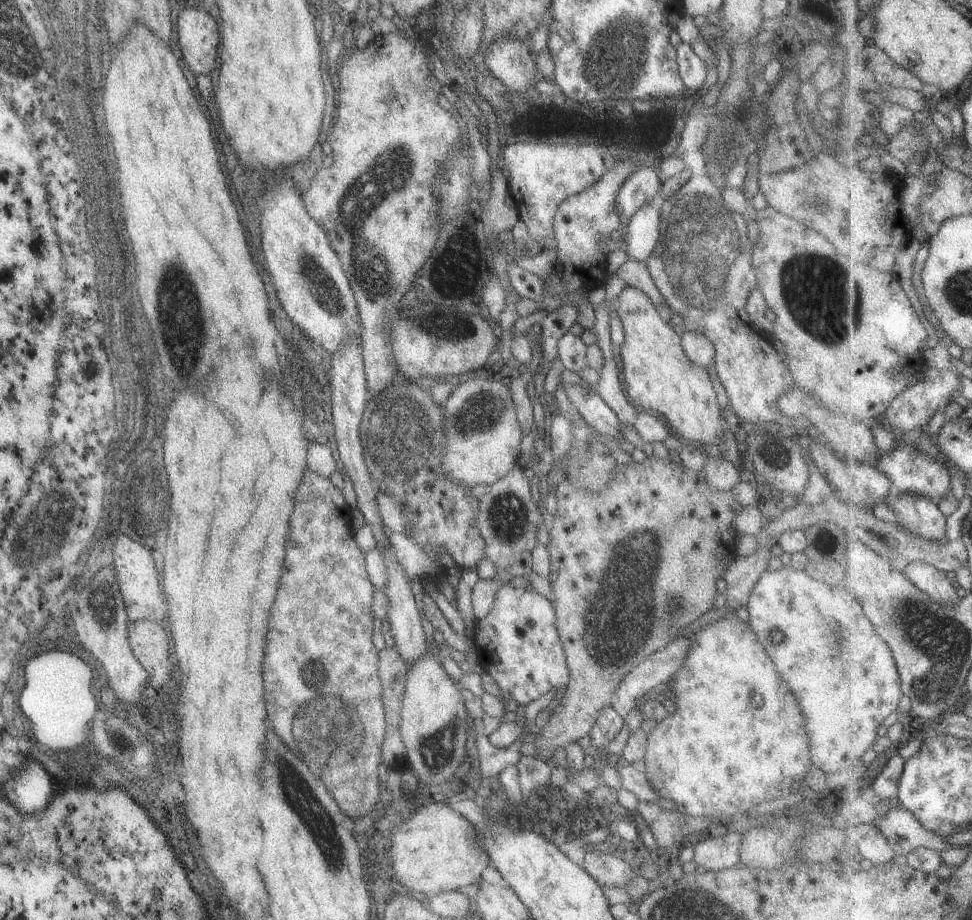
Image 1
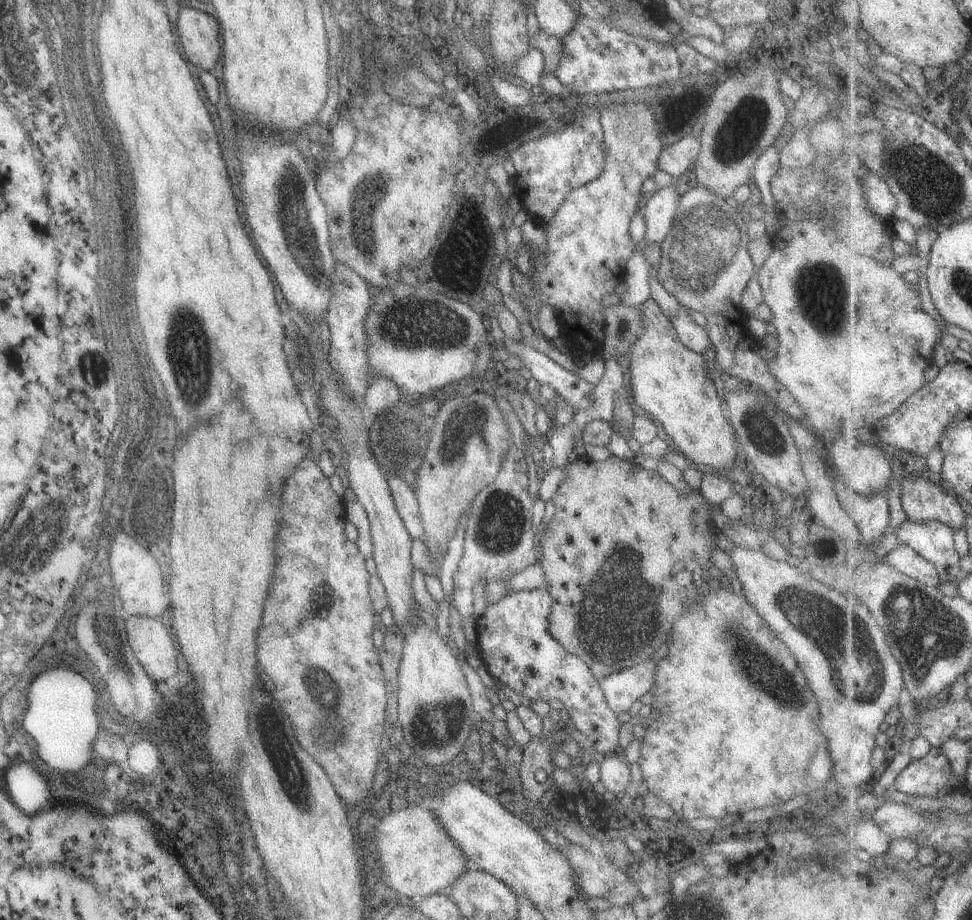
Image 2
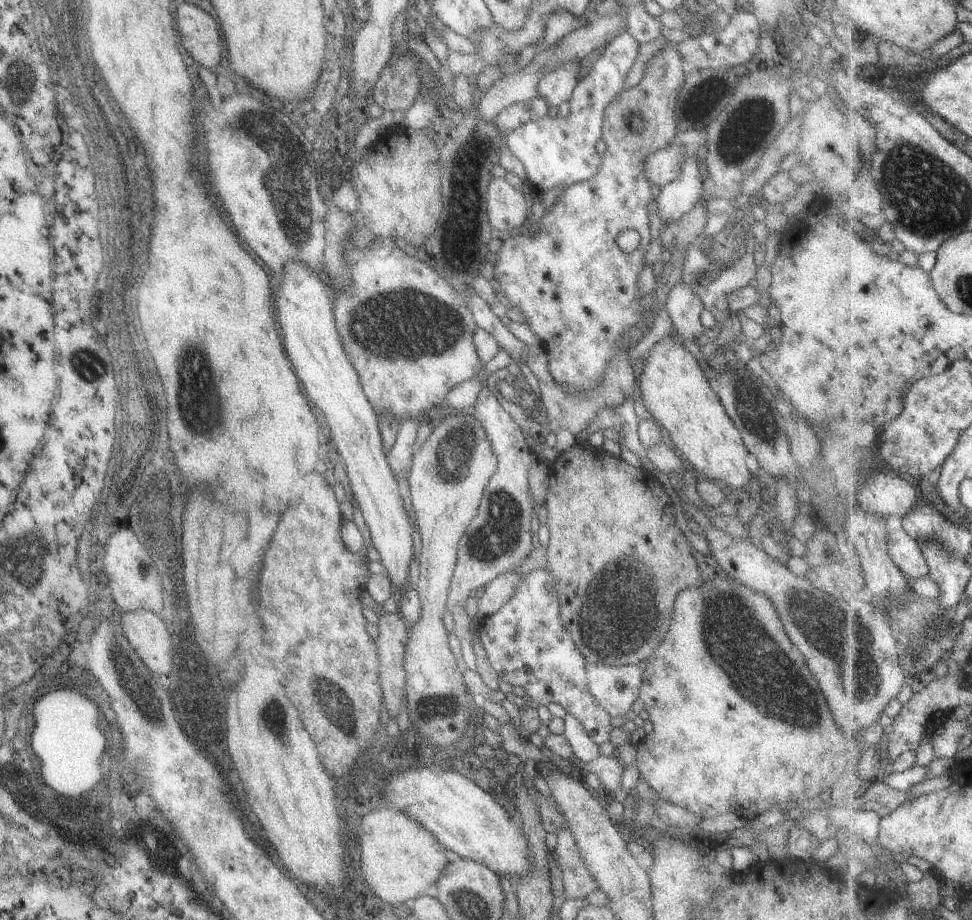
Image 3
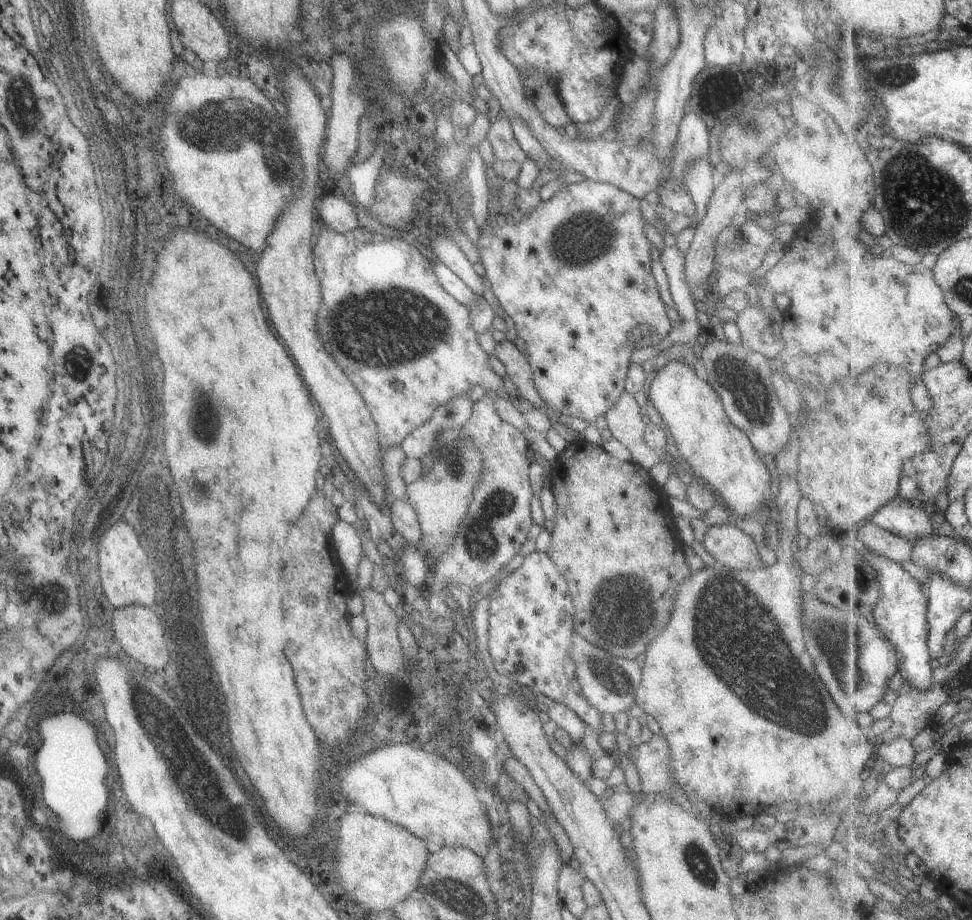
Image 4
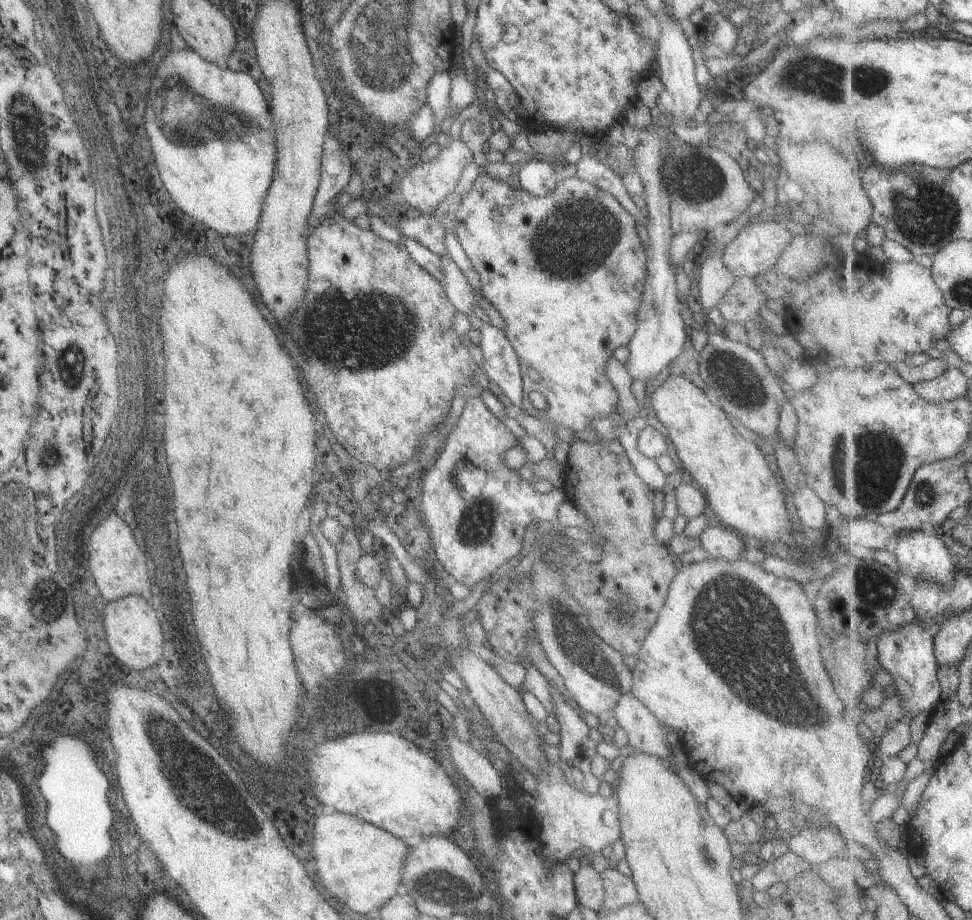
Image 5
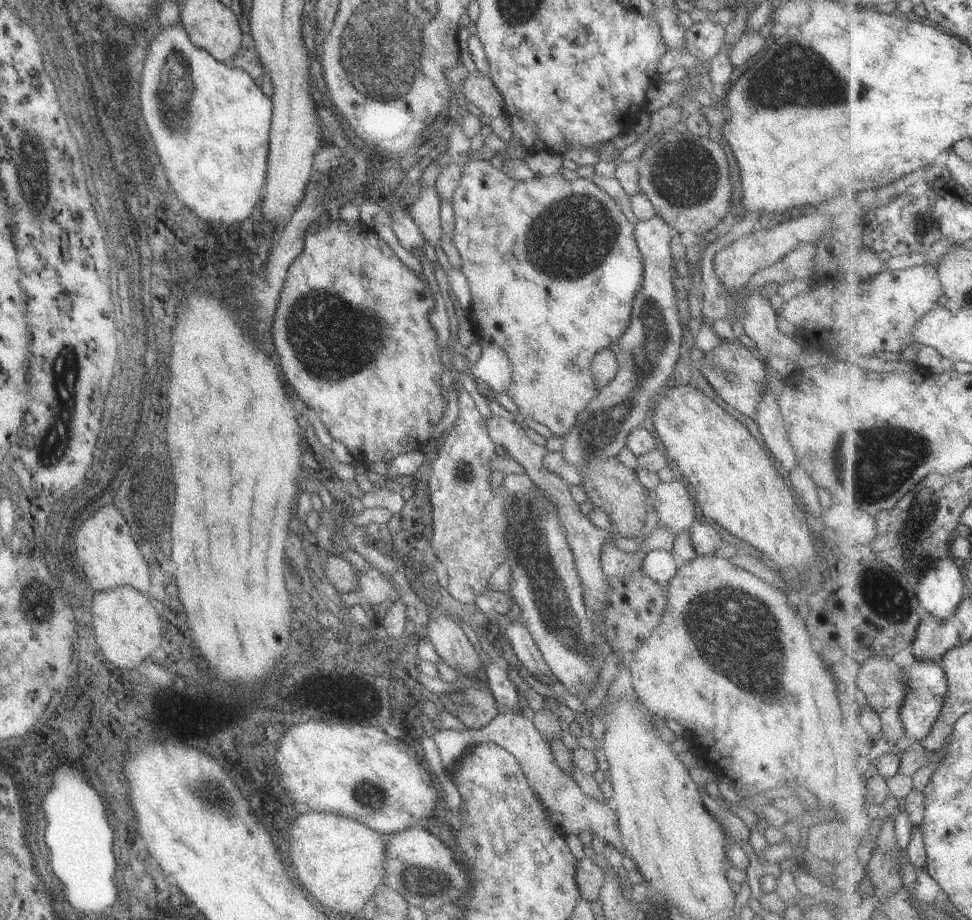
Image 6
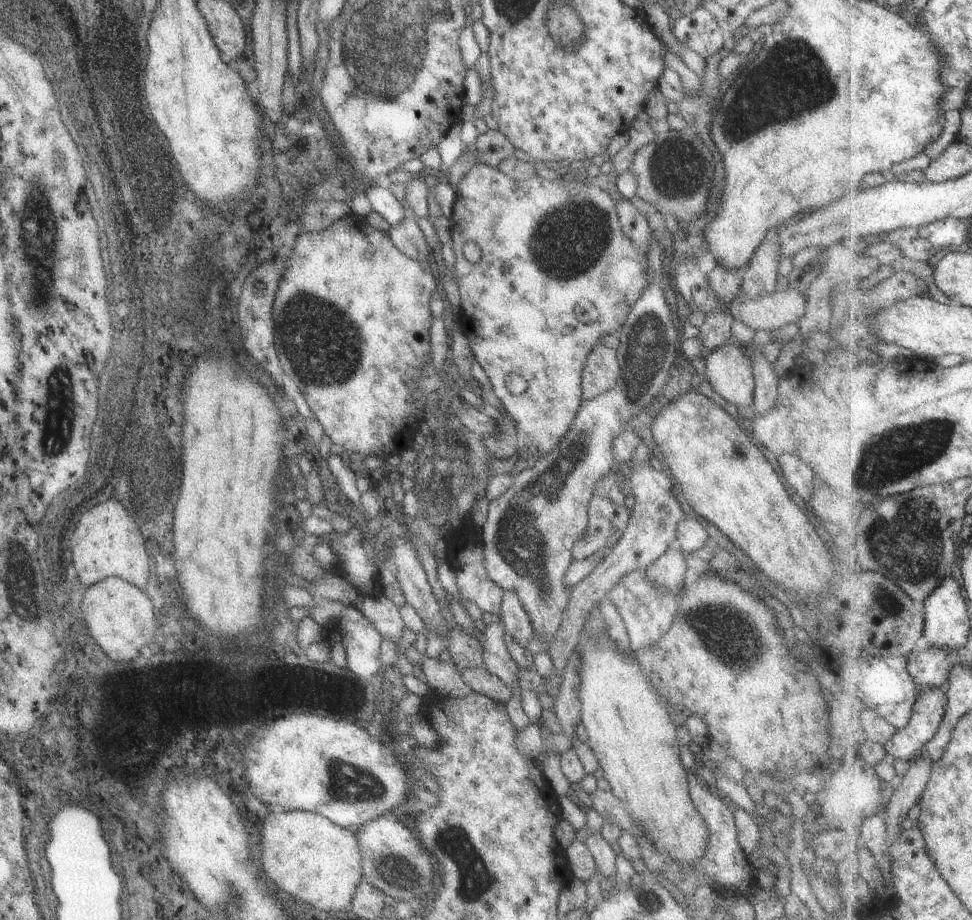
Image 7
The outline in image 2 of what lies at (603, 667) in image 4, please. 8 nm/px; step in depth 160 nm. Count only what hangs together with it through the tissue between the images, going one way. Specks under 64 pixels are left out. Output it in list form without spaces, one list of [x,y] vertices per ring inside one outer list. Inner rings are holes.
[[[648,659],[636,666],[596,679],[610,712],[618,715],[632,710],[638,699],[651,688],[655,664],[652,659]]]

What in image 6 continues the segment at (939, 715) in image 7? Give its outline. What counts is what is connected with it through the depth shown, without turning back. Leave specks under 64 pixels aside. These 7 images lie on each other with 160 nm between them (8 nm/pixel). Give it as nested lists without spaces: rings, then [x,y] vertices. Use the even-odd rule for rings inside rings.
[[[914,658],[914,663],[910,667],[903,667],[902,672],[910,684],[906,692],[905,704],[900,712],[902,723],[906,728],[906,743],[913,740],[921,741],[931,734],[933,725],[941,714],[946,701],[946,694],[949,693],[948,678],[944,668],[938,662],[922,661],[917,658]]]

